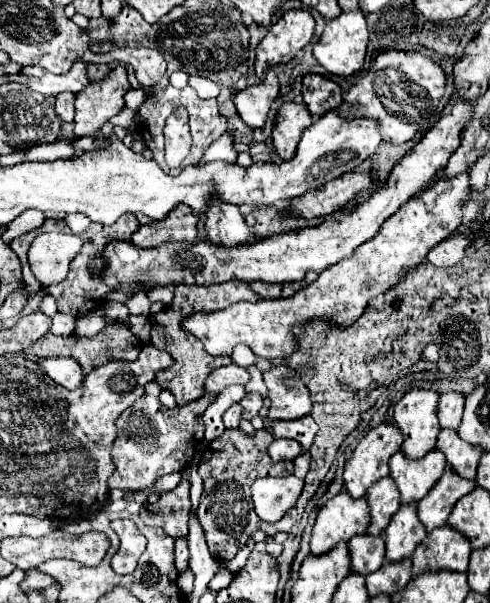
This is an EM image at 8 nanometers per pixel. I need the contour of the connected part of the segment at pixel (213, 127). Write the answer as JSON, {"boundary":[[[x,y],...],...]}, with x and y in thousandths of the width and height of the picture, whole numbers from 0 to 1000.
{"boundary":[[[392,144],[376,148],[355,148],[343,158],[327,158],[322,174],[351,174],[351,177],[376,177],[388,187],[388,204],[392,204],[392,250],[380,260],[376,274],[384,270],[404,270],[416,257],[416,250],[461,221],[461,197],[445,187],[441,164],[408,164]]]}

